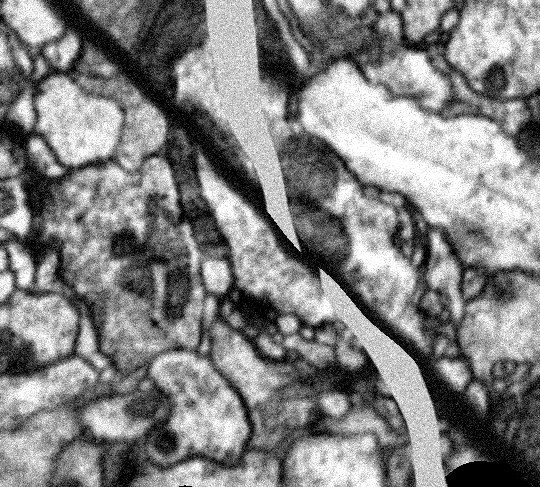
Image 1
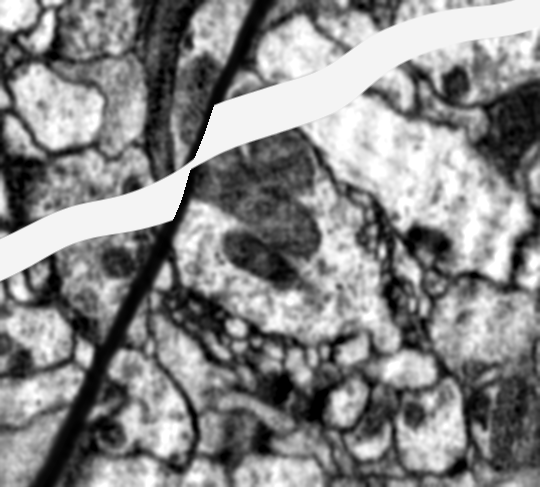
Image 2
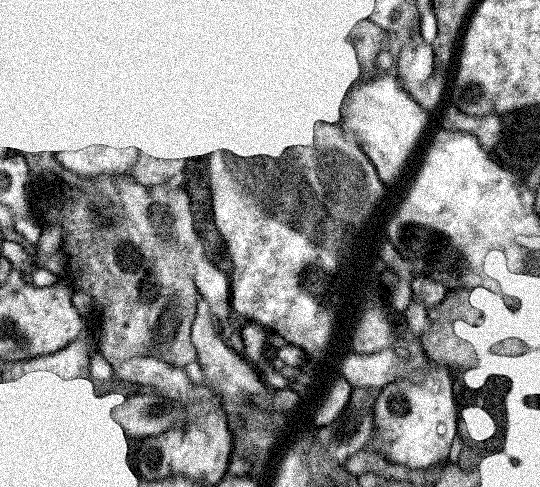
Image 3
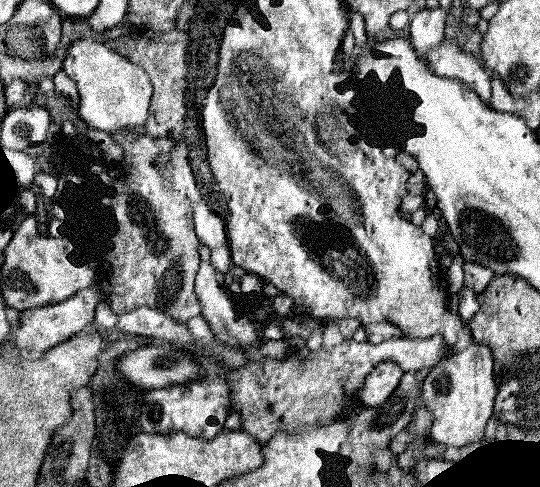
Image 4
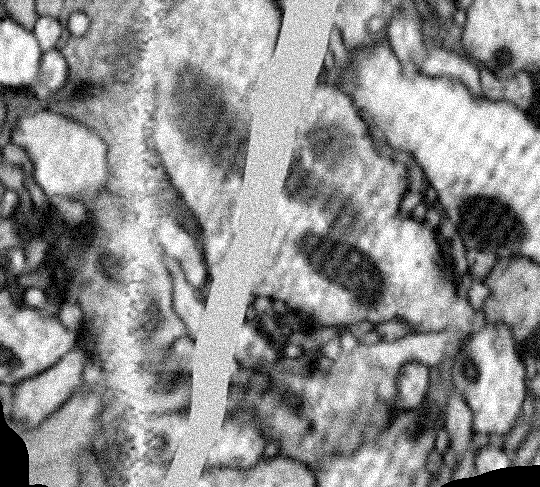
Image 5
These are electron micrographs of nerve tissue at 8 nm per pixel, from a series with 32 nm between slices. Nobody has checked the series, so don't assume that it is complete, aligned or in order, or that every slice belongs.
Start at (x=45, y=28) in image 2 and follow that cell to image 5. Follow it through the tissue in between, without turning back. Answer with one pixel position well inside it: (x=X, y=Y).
(x=55, y=66)

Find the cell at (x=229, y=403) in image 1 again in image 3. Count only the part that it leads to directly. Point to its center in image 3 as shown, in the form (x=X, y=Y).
(x=199, y=452)

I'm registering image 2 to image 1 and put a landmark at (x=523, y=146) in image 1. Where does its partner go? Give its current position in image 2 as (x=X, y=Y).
(x=482, y=157)

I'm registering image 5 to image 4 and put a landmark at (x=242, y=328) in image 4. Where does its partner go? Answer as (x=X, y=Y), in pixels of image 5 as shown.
(x=263, y=351)

